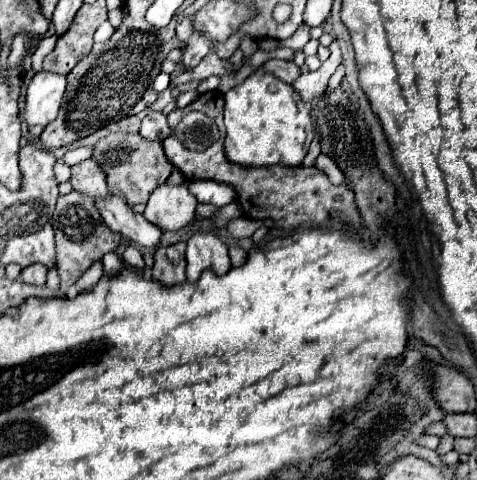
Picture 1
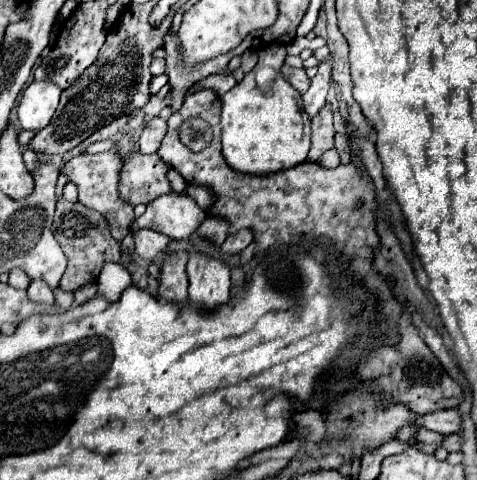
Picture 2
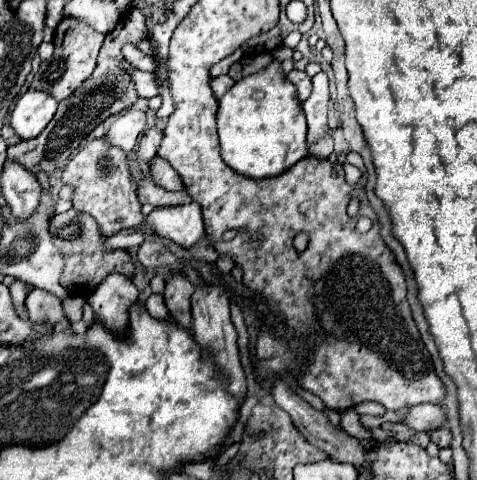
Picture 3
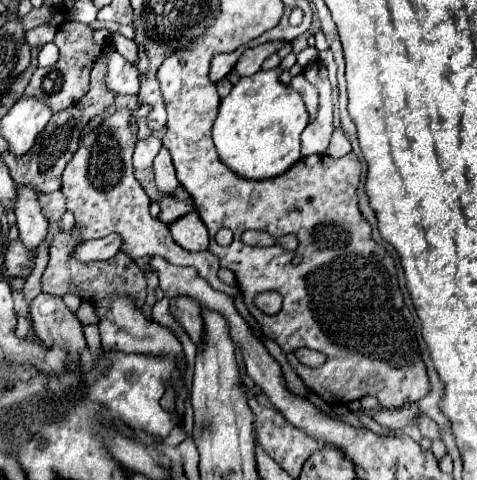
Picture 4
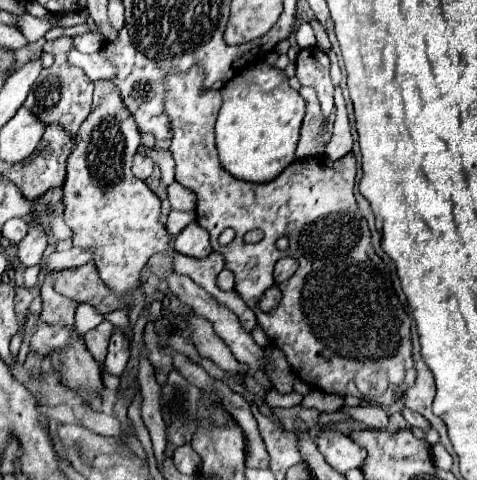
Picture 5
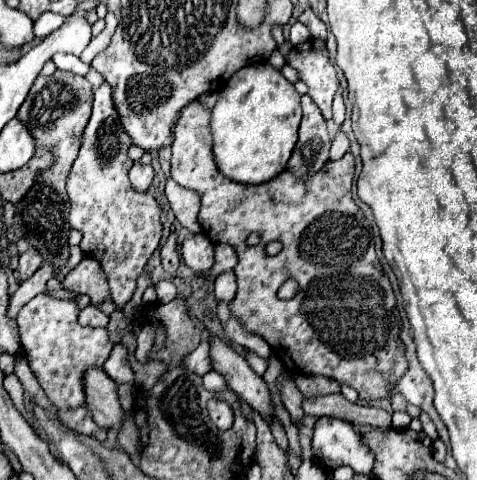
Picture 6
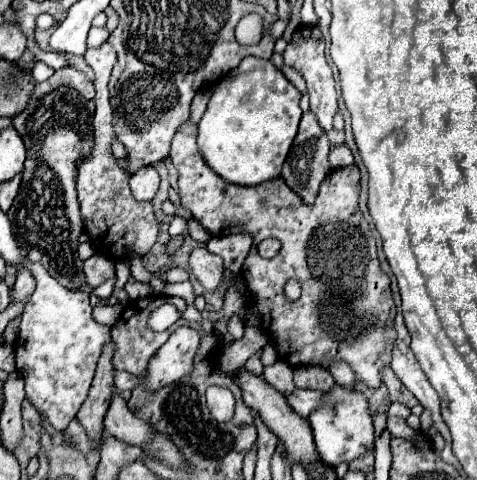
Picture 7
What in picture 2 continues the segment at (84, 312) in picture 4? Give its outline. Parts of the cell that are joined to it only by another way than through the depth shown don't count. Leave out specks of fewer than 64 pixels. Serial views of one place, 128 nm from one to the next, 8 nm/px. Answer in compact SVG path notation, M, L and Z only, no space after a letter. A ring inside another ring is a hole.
M56 288L56 290L54 290L54 296L56 296L56 304L58 304L62 310L68 310L68 308L72 308L72 302L74 302L74 296L72 296L72 292L64 292L64 290Z

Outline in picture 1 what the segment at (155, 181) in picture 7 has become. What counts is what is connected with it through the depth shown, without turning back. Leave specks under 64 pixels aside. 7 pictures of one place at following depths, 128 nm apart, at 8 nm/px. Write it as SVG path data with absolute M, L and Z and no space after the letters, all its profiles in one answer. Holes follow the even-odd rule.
M148 112L142 120L140 136L144 136L146 140L164 140L166 136L170 136L166 114L164 112Z

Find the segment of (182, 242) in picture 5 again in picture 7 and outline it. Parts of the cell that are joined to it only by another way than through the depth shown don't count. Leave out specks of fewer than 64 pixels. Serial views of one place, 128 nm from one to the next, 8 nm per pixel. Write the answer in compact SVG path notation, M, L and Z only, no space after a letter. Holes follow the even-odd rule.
M198 246L190 252L190 272L200 280L206 290L216 290L224 282L222 258L208 252L208 248Z

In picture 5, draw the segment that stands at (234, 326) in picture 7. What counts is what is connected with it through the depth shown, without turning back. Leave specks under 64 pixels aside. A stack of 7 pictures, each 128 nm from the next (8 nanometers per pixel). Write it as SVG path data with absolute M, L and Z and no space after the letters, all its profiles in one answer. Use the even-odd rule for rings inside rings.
M194 64L188 72L172 70L166 78L166 98L164 110L170 118L172 126L172 142L170 152L176 162L176 182L186 186L198 196L196 204L196 222L210 232L212 250L224 256L226 268L234 272L236 286L234 290L240 298L252 308L258 318L258 324L266 330L268 338L286 354L292 370L300 380L304 380L310 388L320 388L324 392L332 392L338 396L358 396L370 404L390 406L398 398L406 394L408 388L416 382L416 368L412 360L412 334L410 334L410 318L404 312L390 280L390 268L382 262L382 258L372 248L372 238L364 216L360 214L354 200L354 178L356 178L356 158L354 154L346 154L340 160L332 162L328 156L312 156L304 160L292 162L280 176L270 182L254 184L244 182L230 176L220 160L218 150L214 146L214 122L222 106L220 90L204 88L204 70ZM224 228L234 228L236 238L228 246L218 244L218 236ZM248 230L262 230L264 238L256 244L246 244L244 234ZM280 236L290 238L290 248L280 252L274 242ZM292 256L298 260L300 268L292 278L304 280L286 280L278 284L282 290L282 302L270 314L258 310L256 300L258 294L274 286L274 260Z

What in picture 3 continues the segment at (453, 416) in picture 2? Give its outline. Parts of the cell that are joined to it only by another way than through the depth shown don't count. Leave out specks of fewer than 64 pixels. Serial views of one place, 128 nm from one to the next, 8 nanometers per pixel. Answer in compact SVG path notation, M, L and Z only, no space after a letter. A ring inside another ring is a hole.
M418 404L416 408L410 408L406 414L406 424L416 432L430 432L436 428L442 428L446 424L446 414L436 404Z

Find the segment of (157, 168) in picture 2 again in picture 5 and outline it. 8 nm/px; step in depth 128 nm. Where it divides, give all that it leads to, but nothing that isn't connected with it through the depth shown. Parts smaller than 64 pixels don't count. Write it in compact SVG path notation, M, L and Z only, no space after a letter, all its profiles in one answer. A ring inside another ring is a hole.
M170 210L168 220L166 220L166 230L176 236L184 226L188 226L192 220L196 220L196 214L190 212L180 212L180 210Z

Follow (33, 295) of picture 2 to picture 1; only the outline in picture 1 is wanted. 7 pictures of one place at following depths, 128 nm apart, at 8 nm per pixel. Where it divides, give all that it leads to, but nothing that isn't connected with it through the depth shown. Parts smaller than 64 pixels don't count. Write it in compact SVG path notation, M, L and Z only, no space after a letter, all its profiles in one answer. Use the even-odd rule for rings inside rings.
M30 264L26 268L22 268L20 278L28 284L44 284L46 282L46 266L44 264Z

